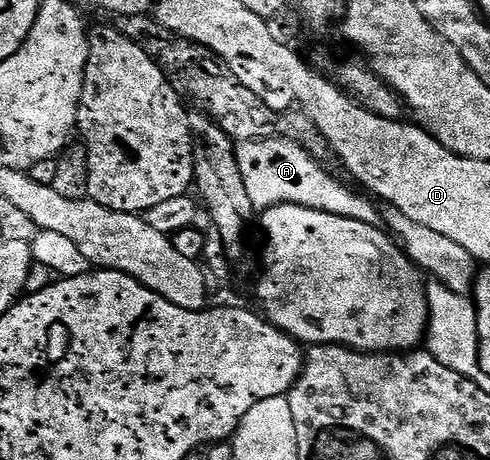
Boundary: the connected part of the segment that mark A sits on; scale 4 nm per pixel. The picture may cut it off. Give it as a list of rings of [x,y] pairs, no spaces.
[[[244,140],[236,147],[235,153],[256,210],[266,210],[278,204],[303,204],[306,208],[353,218],[357,222],[380,223],[380,209],[375,209],[376,201],[370,195],[359,190],[351,192],[349,185],[342,184],[333,173],[326,172],[324,165],[295,140]]]

